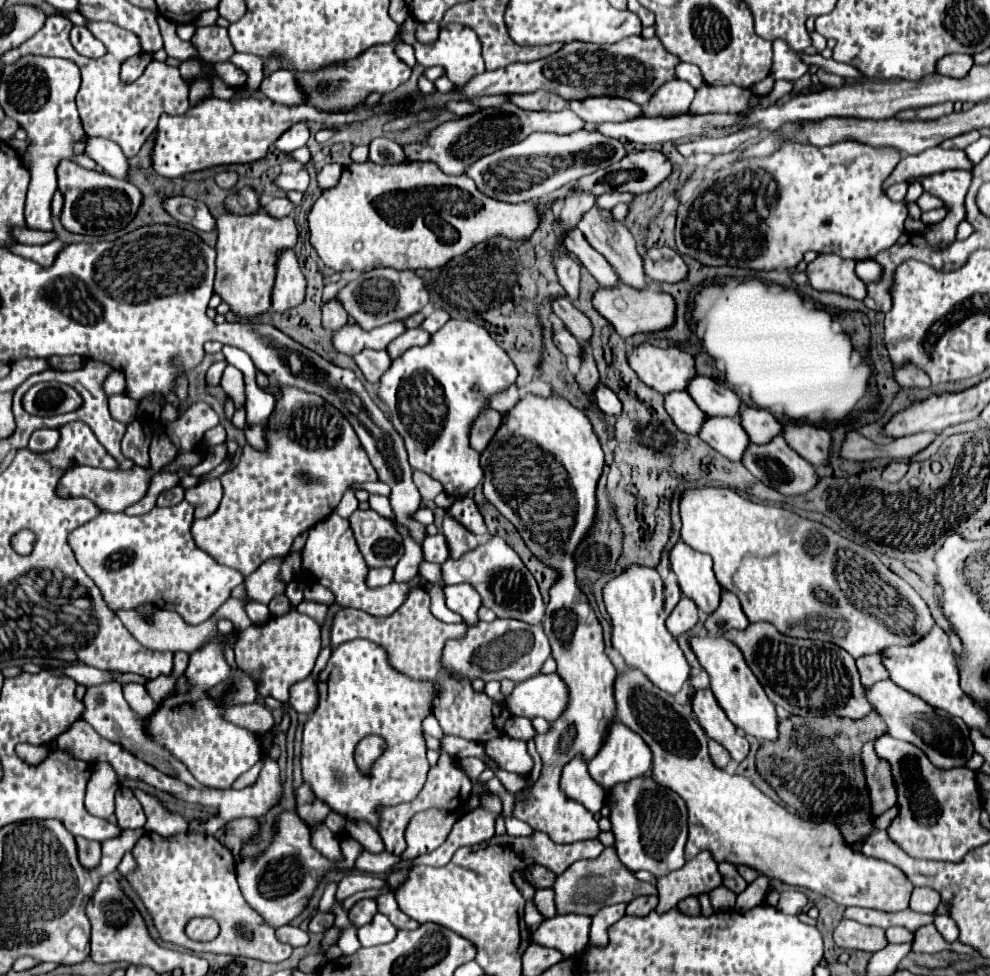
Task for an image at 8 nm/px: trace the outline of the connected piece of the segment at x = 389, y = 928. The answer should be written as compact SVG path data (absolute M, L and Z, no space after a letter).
M377 914L367 926L358 929L357 937L361 946L379 946L379 944L392 942L397 931L397 928L383 914Z

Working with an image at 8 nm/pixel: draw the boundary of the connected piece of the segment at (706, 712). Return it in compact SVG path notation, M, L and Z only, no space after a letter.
M697 690L691 696L691 708L705 734L727 748L735 762L741 762L747 756L749 744L745 736L741 736L733 722L723 714L711 690Z

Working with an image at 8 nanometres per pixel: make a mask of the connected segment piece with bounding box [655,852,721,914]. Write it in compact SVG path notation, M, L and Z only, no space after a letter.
M701 852L695 860L687 860L683 868L657 880L659 904L655 912L665 914L671 908L675 908L681 900L689 896L709 894L719 884L721 884L721 876L715 860L711 860L707 852Z

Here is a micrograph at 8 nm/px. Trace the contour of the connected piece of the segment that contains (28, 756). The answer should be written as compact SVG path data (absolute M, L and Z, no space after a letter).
M19 744L17 746L17 754L27 760L29 764L37 764L39 760L43 760L43 756L47 756L49 748L47 746L33 746L33 744Z

